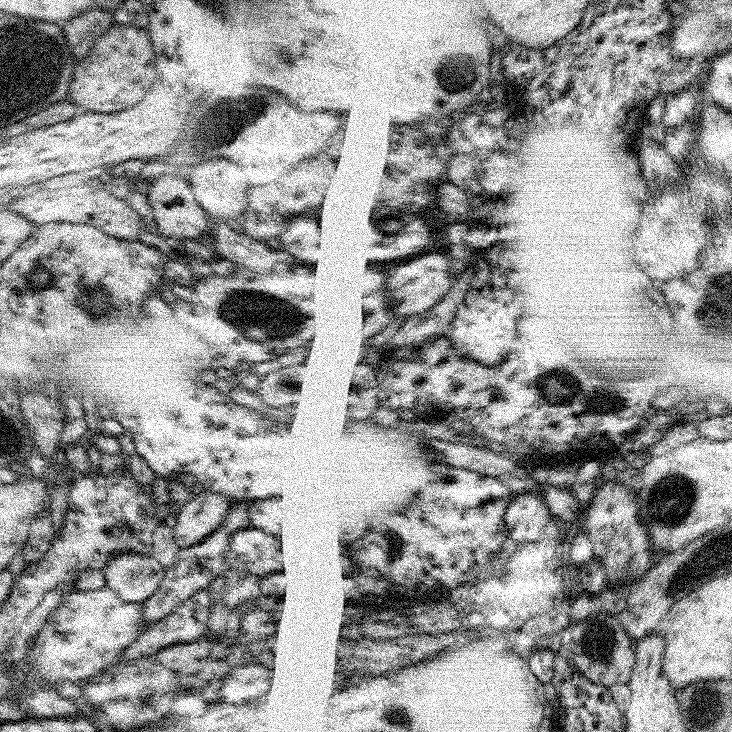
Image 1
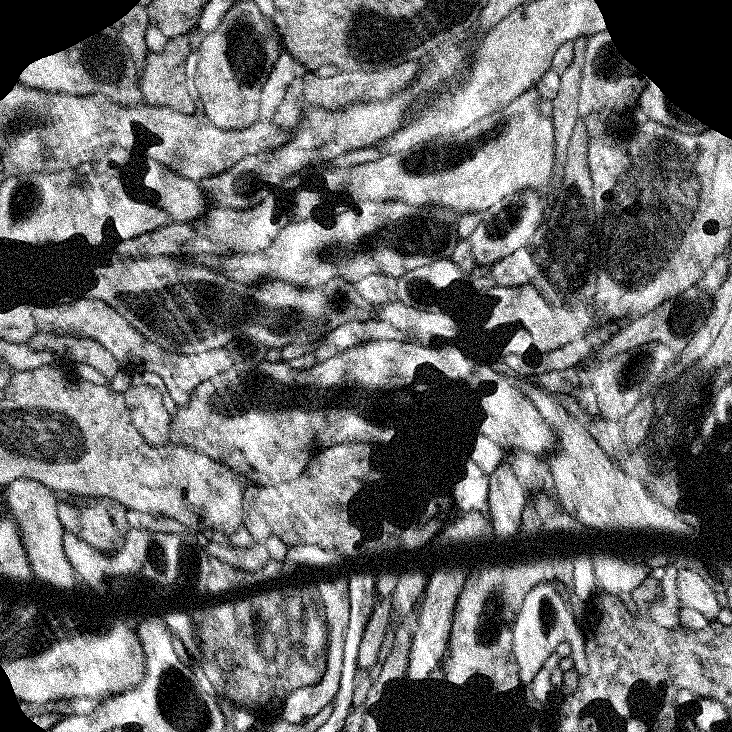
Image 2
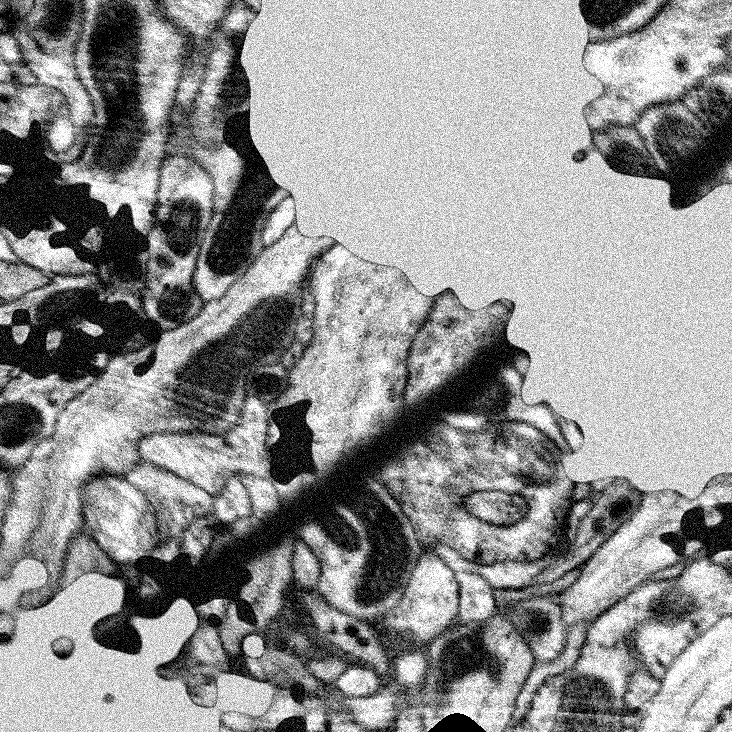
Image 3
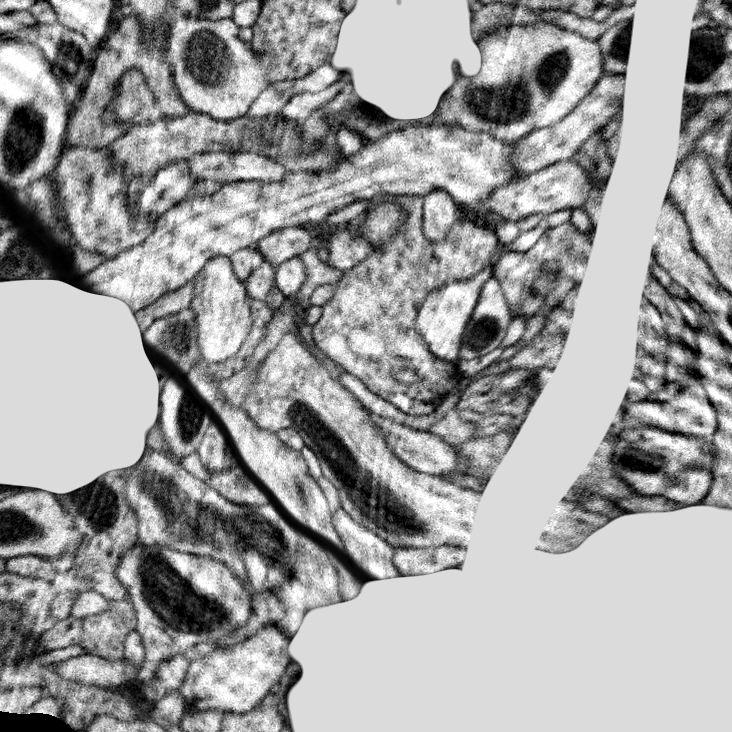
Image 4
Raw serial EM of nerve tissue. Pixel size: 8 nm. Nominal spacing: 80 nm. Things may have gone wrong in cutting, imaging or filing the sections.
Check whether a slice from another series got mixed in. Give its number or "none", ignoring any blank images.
1

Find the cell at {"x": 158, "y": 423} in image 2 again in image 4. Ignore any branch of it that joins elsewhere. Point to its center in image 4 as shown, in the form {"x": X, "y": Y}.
{"x": 423, "y": 565}

